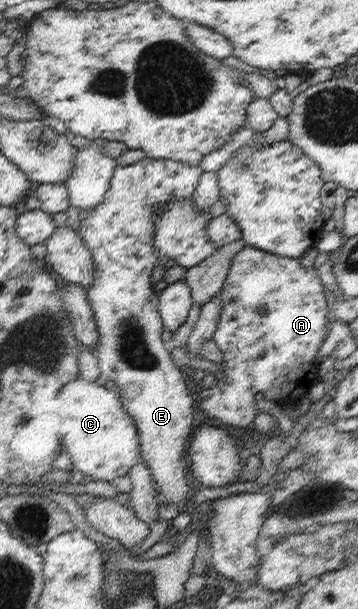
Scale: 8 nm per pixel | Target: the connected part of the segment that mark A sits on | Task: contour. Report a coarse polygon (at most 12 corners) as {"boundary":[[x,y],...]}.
{"boundary":[[246,246],[221,293],[225,372],[198,406],[251,427],[318,380],[314,267]]}

